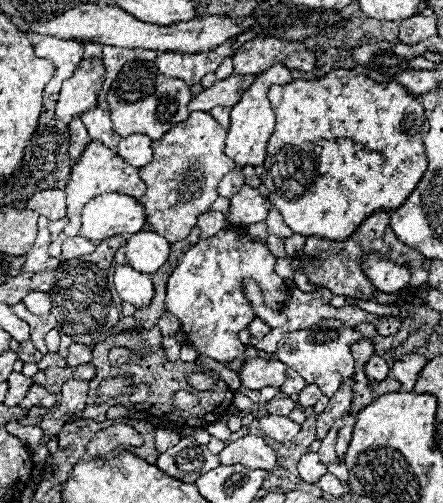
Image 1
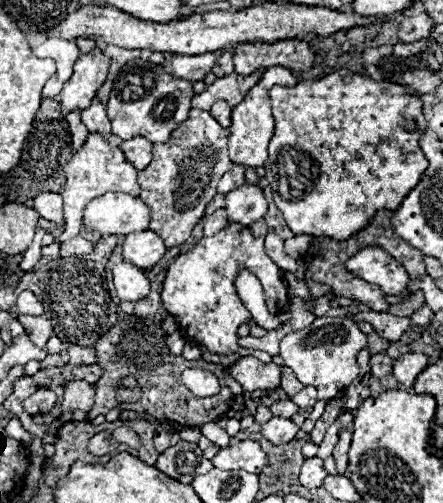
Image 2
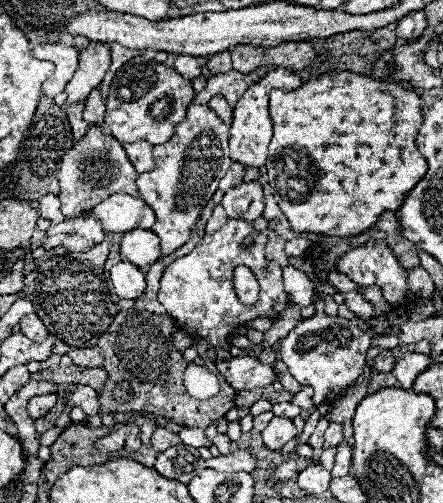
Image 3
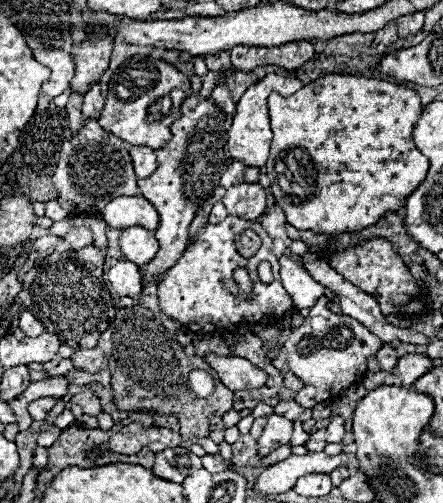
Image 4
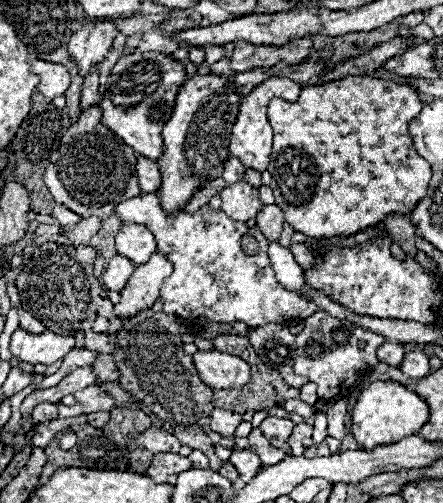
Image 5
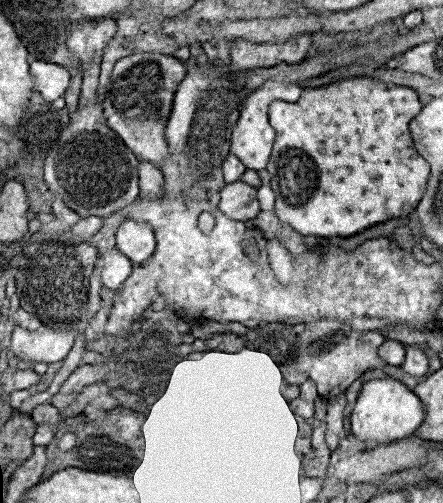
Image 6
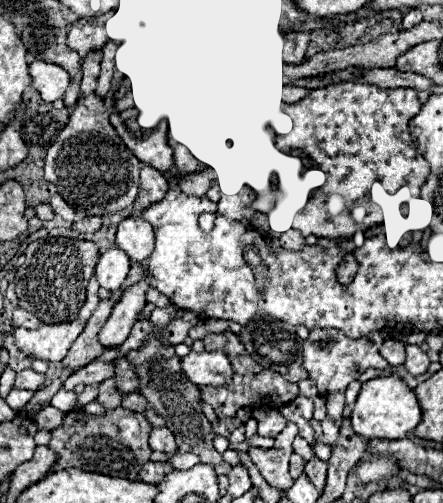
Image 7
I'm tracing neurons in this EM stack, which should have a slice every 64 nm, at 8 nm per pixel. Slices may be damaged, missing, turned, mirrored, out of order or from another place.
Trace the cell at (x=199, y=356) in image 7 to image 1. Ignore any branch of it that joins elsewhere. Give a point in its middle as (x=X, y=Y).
(x=255, y=374)

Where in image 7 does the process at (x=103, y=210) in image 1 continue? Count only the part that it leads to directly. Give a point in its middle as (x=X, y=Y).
(x=401, y=288)

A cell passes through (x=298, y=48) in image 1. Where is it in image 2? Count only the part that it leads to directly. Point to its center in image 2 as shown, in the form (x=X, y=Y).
(x=296, y=55)

